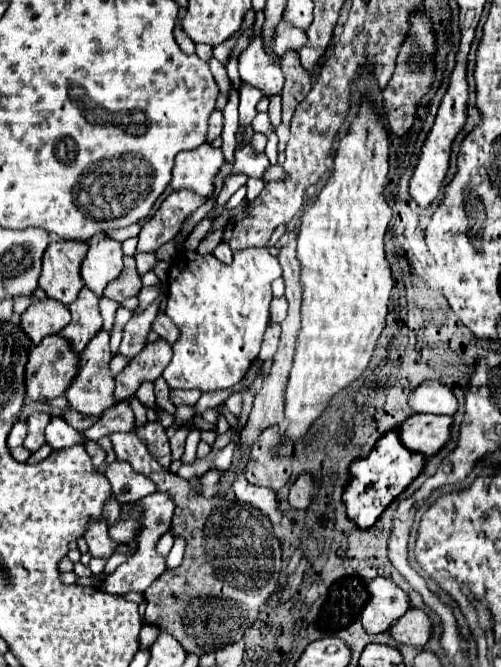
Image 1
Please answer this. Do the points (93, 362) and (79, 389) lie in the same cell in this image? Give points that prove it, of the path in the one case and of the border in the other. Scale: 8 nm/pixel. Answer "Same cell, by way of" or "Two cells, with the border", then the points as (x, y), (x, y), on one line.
Same cell, by way of (85, 375)

